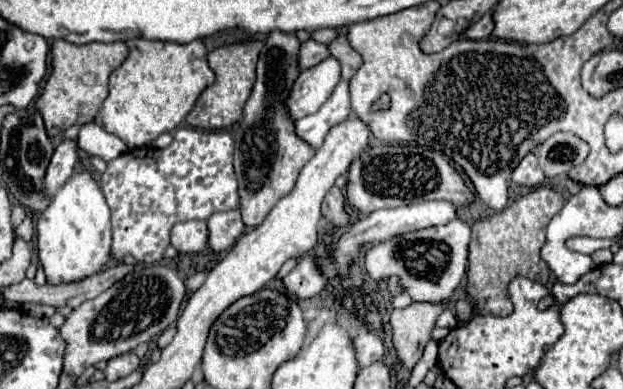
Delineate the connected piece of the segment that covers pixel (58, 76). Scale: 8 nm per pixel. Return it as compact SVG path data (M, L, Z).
M55 40L51 46L51 54L53 54L53 70L45 84L43 94L37 100L37 108L45 120L47 134L55 136L69 126L75 126L79 122L87 124L97 116L103 100L107 98L109 74L117 70L121 62L125 62L129 50L125 42L113 44L91 42L85 46L75 46L65 40Z

